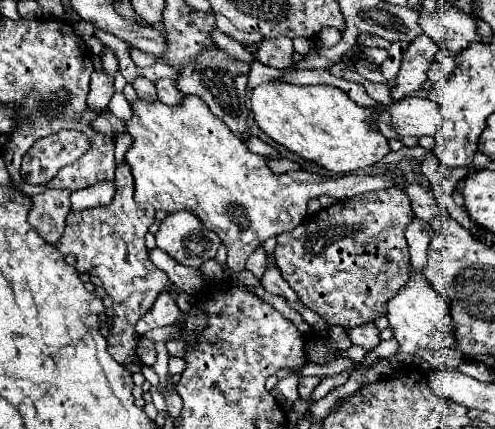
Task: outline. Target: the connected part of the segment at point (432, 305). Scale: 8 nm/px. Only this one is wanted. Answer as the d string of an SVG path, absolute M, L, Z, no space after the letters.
M412 269L412 277L404 289L392 301L388 301L388 321L394 331L394 339L398 341L400 349L396 355L388 357L388 363L394 367L410 365L418 349L442 349L442 347L456 347L456 339L452 335L452 317L450 309L444 299L424 281L422 271Z

